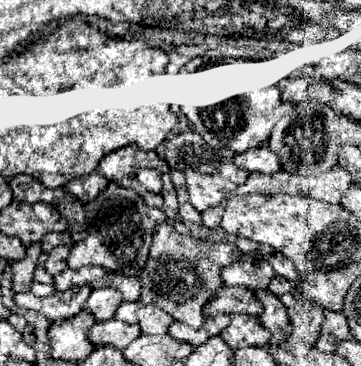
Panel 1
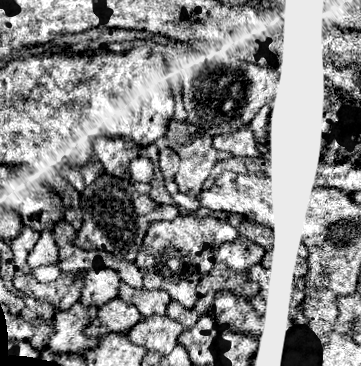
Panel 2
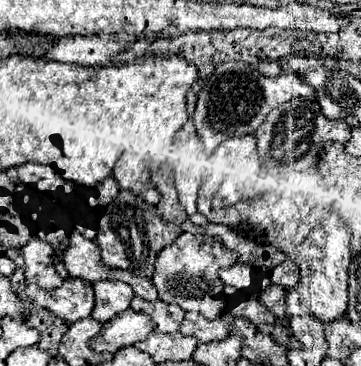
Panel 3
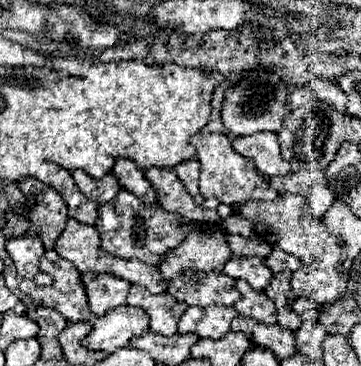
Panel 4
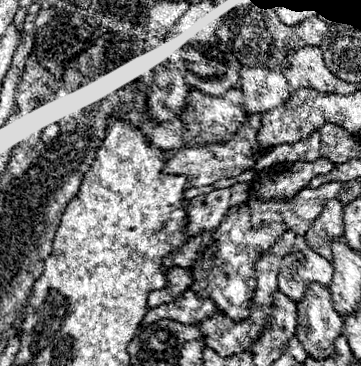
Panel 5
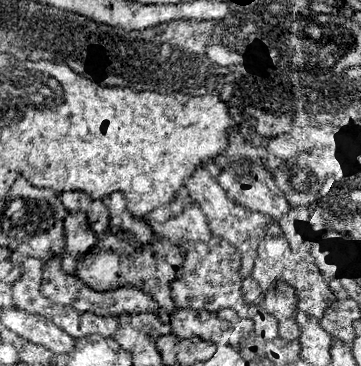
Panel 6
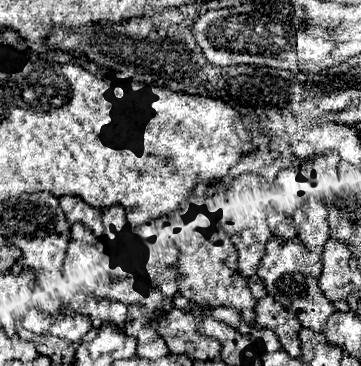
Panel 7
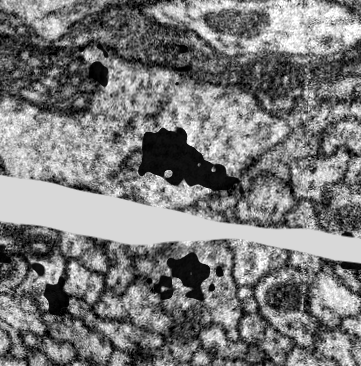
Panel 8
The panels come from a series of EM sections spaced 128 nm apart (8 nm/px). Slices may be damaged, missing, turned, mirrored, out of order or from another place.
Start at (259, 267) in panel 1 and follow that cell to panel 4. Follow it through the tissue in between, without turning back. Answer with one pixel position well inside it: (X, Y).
(255, 270)

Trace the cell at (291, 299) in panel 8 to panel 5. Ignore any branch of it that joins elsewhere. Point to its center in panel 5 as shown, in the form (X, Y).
(295, 122)

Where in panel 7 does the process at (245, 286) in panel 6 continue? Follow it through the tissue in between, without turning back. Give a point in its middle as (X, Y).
(258, 289)

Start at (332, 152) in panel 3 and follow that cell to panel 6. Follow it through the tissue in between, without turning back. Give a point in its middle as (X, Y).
(354, 196)

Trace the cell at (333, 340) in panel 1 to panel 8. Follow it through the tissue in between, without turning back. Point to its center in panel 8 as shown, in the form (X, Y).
(336, 344)

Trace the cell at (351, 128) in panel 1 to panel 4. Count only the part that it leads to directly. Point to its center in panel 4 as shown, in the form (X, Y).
(311, 137)

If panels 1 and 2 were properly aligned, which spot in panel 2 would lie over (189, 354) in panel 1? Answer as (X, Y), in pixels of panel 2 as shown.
(180, 330)

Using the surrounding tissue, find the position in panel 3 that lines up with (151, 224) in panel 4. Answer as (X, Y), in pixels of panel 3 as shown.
(148, 239)

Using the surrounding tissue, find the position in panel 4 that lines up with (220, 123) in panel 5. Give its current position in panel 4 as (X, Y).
(262, 169)

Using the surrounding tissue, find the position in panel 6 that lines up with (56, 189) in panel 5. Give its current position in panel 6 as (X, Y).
(135, 71)

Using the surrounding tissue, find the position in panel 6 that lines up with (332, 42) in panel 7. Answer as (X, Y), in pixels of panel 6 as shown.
(330, 60)

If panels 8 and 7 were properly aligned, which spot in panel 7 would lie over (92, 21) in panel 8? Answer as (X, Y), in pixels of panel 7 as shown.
(80, 44)

